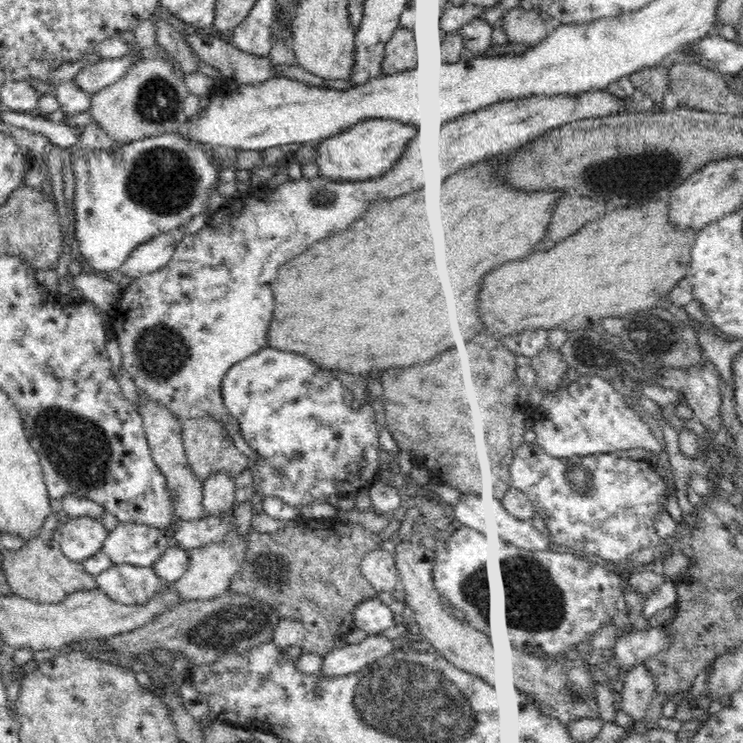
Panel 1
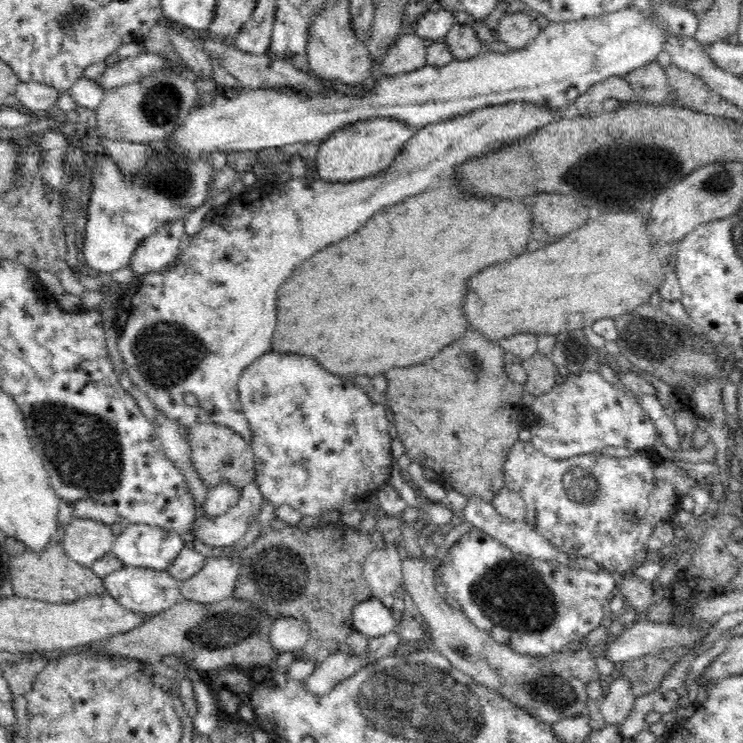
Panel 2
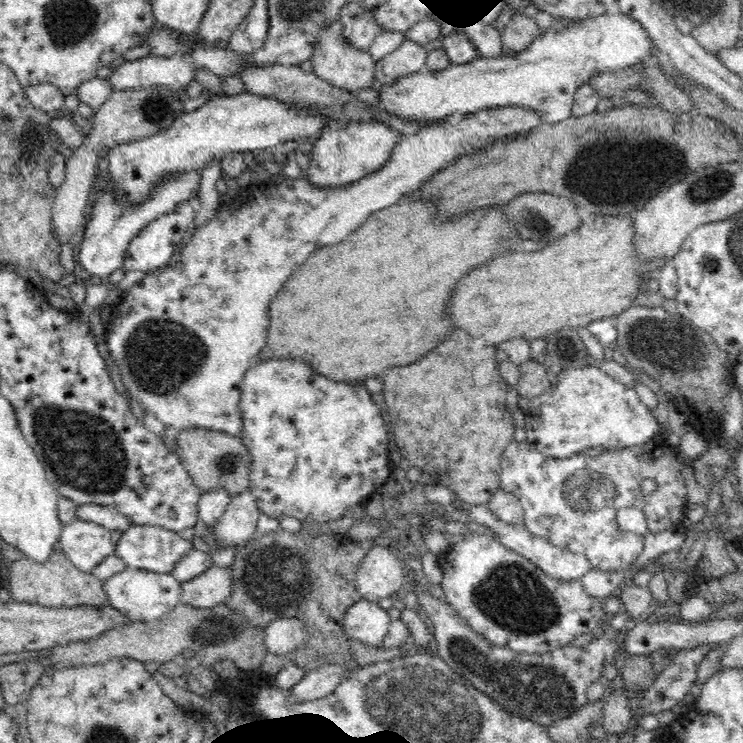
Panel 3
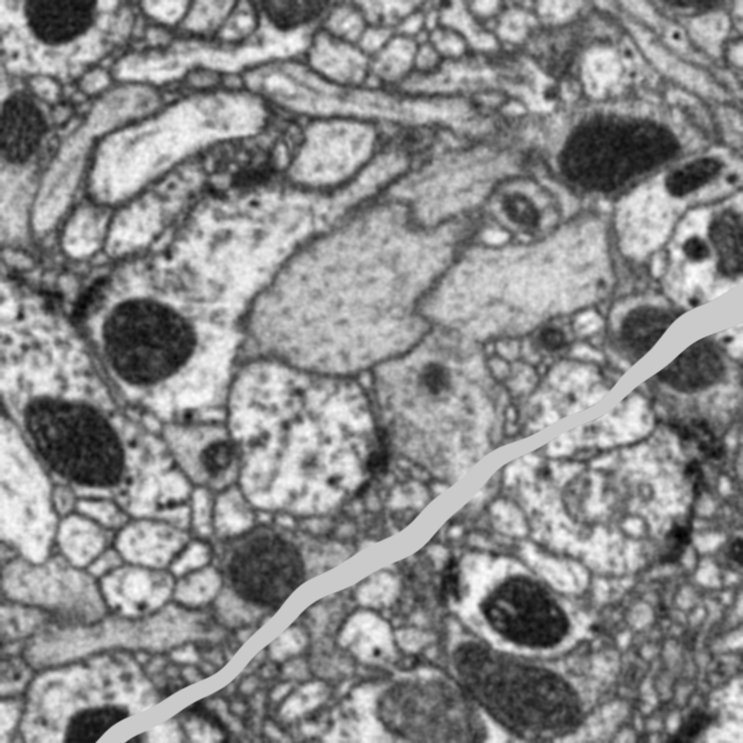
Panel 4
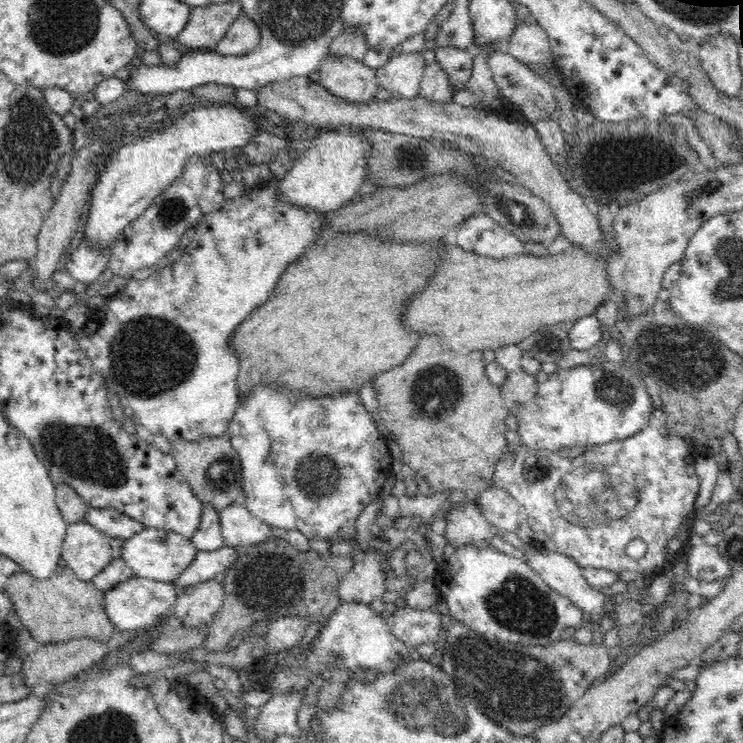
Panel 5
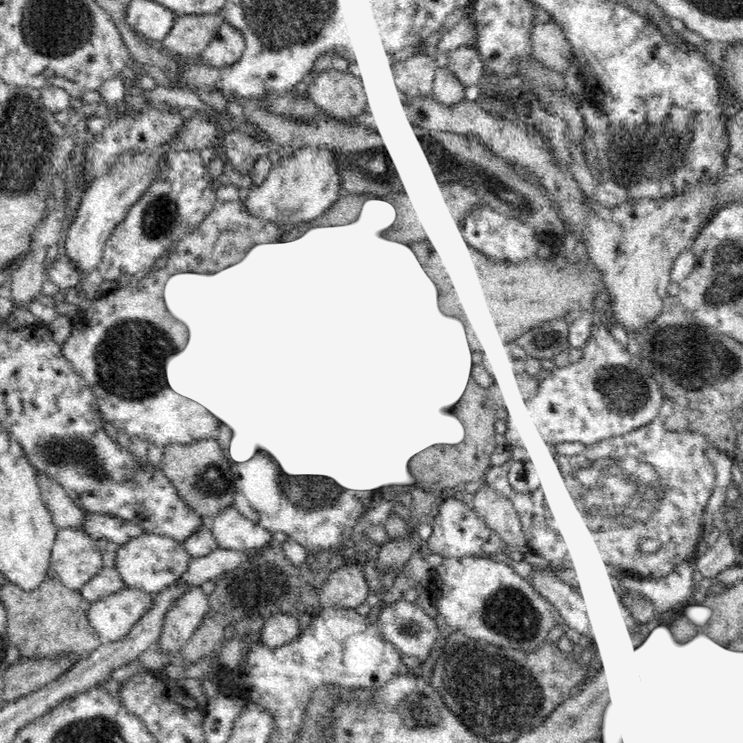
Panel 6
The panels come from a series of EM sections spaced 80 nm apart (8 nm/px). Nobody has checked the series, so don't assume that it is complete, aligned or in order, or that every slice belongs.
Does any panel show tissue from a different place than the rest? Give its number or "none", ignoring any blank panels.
none

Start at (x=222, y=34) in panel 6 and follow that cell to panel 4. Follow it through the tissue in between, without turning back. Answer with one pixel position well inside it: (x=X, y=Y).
(x=242, y=24)

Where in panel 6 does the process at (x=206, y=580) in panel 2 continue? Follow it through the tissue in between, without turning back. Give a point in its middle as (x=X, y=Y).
(x=180, y=623)

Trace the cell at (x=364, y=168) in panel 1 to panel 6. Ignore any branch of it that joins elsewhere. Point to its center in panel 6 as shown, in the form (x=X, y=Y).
(x=305, y=185)

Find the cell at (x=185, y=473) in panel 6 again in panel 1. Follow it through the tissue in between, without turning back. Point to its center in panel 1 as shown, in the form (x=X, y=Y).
(x=209, y=448)

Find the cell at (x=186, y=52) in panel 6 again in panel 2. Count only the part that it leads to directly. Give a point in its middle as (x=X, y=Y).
(x=235, y=6)

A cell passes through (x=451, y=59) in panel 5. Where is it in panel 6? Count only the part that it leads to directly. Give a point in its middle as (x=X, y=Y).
(x=467, y=66)

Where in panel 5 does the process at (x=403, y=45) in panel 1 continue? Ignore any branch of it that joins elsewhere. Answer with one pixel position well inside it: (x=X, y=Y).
(x=402, y=76)

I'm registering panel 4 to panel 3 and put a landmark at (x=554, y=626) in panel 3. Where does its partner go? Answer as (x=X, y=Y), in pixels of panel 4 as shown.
(x=561, y=637)

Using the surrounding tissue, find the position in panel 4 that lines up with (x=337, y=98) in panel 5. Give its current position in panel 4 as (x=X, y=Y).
(x=329, y=87)

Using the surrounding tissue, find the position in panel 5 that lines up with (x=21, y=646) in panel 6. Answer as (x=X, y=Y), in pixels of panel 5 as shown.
(x=35, y=641)

